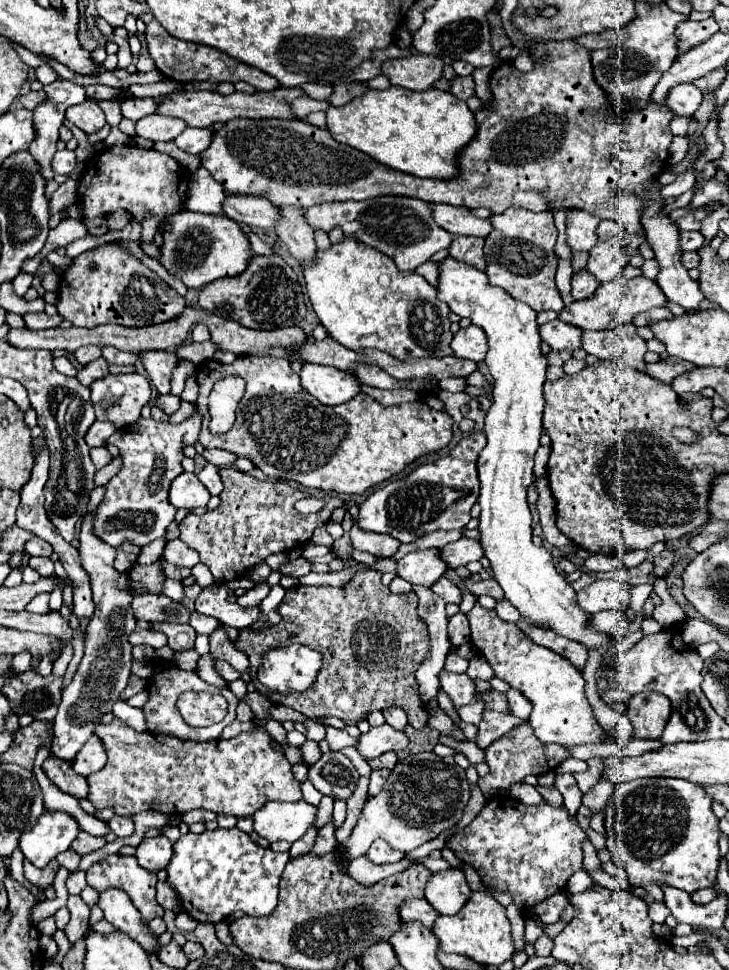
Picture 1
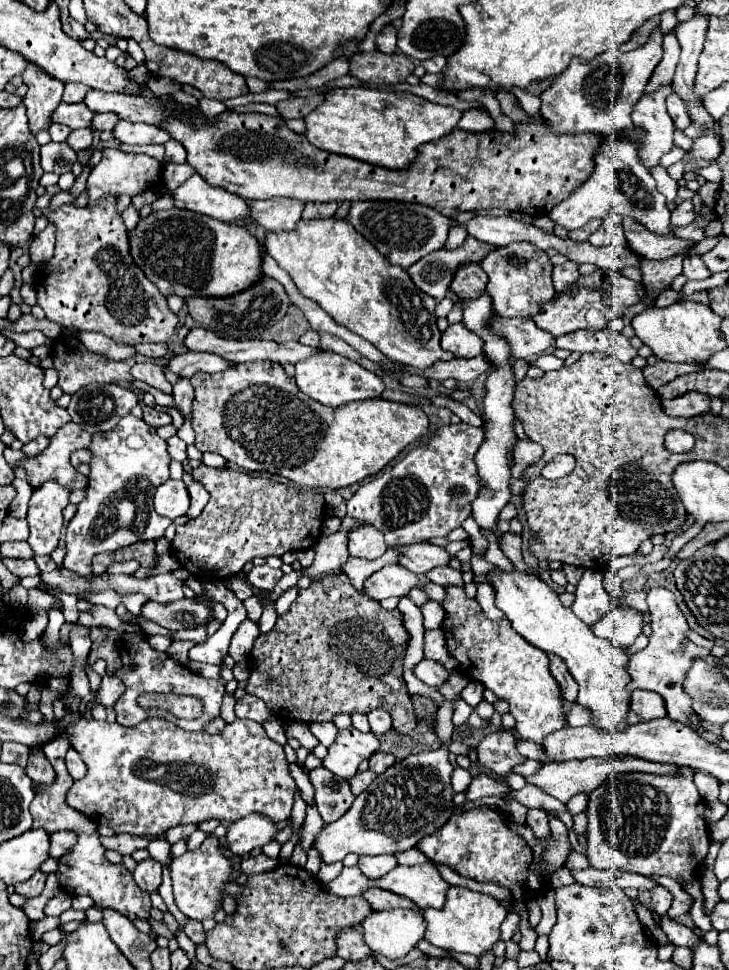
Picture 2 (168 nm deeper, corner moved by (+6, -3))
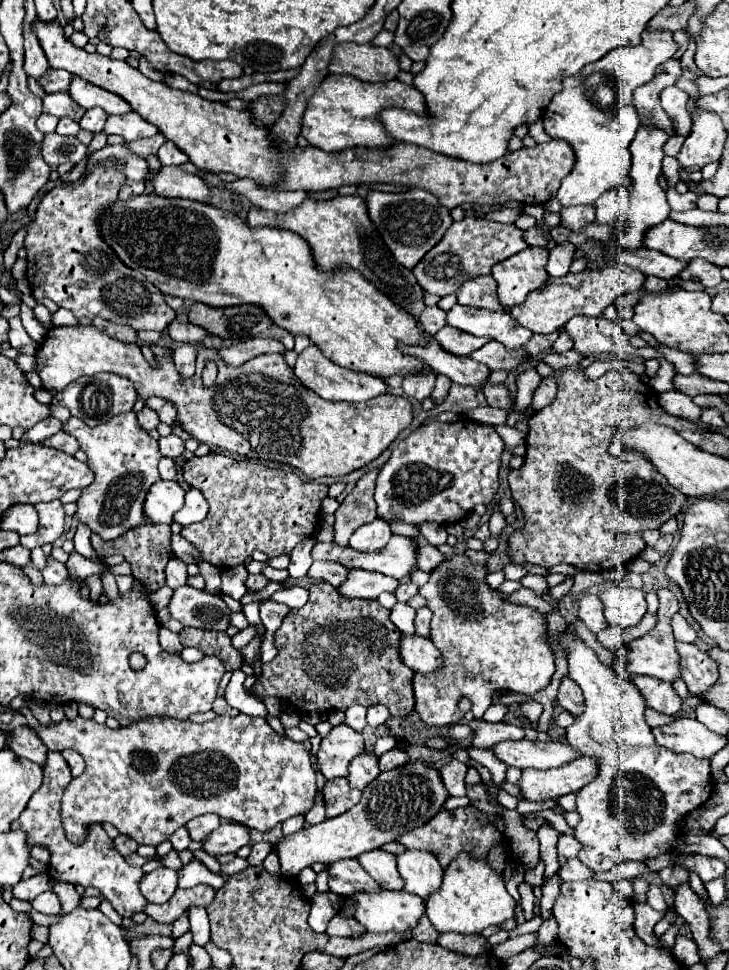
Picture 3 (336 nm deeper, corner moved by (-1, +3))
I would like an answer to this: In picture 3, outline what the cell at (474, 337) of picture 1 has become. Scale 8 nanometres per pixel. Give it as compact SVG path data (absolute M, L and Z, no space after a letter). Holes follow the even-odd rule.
M444 326L440 332L436 332L434 338L446 352L452 352L458 356L468 356L470 352L482 348L488 342L486 338L478 338L468 332L460 332L458 328L452 328L452 326Z

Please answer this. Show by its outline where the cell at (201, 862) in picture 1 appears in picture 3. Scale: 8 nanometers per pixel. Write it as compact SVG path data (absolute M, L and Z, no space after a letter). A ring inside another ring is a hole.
M192 910L190 912L190 932L194 934L194 942L200 946L206 946L210 940L210 924L204 918L202 910Z

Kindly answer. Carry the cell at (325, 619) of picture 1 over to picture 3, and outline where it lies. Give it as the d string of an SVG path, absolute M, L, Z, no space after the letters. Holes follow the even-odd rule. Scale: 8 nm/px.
M312 584L308 604L298 610L290 610L282 626L276 630L274 644L278 648L278 656L272 662L262 664L262 676L252 686L252 692L260 698L276 696L298 714L346 710L352 704L362 704L366 708L384 704L392 716L404 718L414 710L414 672L400 660L400 636L402 632L390 620L390 610L382 608L376 600L344 600L332 584ZM322 674L330 674L330 684L326 684Z

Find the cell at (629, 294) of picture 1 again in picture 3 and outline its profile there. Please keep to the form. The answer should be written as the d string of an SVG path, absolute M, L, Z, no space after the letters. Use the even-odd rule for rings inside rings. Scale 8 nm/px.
M622 262L612 266L604 266L600 270L582 270L578 274L566 274L564 278L552 278L548 284L538 288L536 292L528 294L526 302L514 306L510 314L520 322L524 328L536 334L550 334L564 328L564 324L580 314L586 316L602 316L606 306L614 304L616 298L624 292L638 292L644 286L646 276L640 270L634 270Z

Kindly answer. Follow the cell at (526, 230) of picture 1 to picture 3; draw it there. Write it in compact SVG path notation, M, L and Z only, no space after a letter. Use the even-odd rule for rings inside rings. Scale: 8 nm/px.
M528 246L522 252L510 256L508 260L502 260L502 262L494 264L492 266L492 276L498 282L498 298L500 298L500 304L506 310L510 310L516 304L522 304L532 290L542 288L548 282L548 272L544 268L546 264L548 264L548 250L546 248L540 248L540 246Z

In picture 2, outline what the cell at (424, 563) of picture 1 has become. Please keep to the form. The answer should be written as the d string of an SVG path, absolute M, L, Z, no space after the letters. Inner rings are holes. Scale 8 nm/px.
M385 566L371 574L363 586L363 592L373 600L383 600L389 596L405 596L411 588L419 586L419 578L403 570L403 566Z

